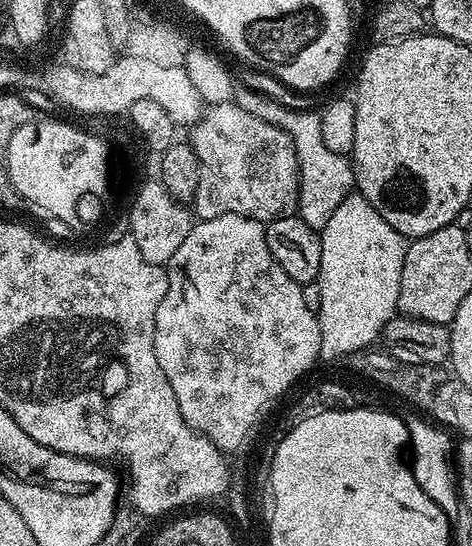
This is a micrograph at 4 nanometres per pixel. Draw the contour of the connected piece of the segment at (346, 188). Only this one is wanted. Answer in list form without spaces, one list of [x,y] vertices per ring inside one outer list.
[[[242,83],[236,84],[232,102],[255,115],[257,119],[279,126],[292,139],[300,173],[300,191],[297,192],[297,215],[312,229],[323,228],[339,203],[351,194],[355,185],[352,162],[342,153],[324,146],[320,112],[291,109],[269,96]]]

